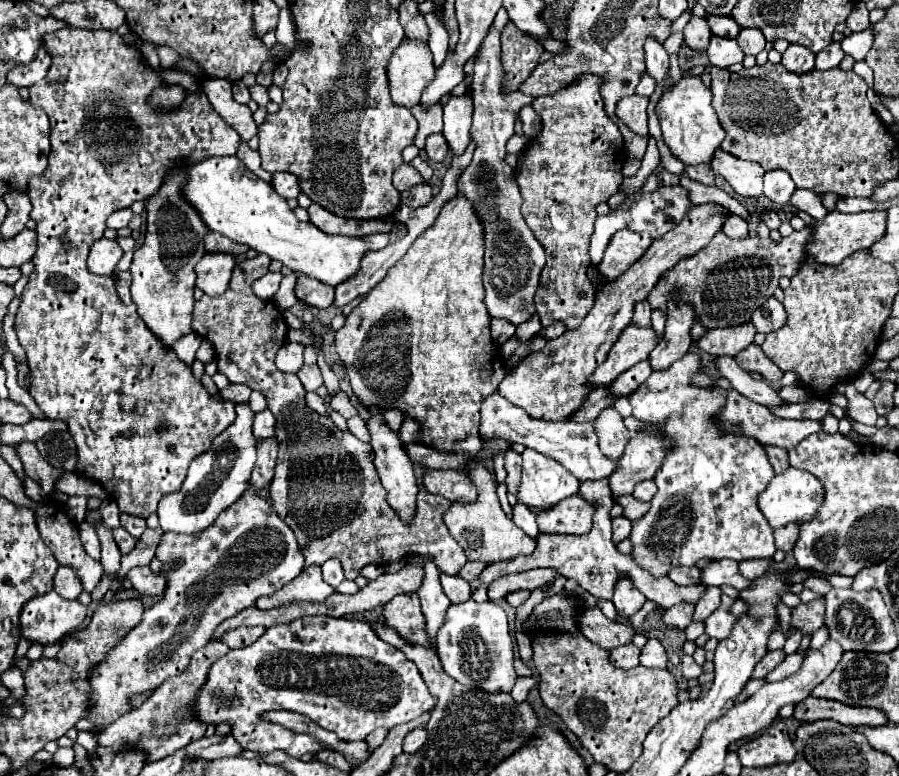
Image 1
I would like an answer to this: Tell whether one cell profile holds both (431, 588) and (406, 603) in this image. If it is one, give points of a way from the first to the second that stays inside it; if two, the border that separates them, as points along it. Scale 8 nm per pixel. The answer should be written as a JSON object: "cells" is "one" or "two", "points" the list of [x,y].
{"cells":"two","points":[[417,593],[417,596],[419,597],[422,606],[423,614],[425,615],[427,634],[429,635],[432,645],[435,647]]}

